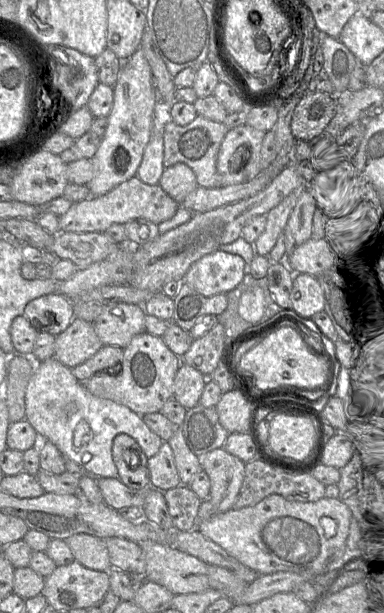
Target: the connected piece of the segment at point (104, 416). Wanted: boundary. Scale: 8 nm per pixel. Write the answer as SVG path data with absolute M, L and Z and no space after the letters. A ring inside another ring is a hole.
M52 358L38 362L29 381L25 396L25 419L37 431L40 441L50 441L64 458L69 458L96 478L117 478L112 458L114 438L119 434L131 436L147 458L154 456L163 440L143 421L142 416L127 406L92 395L79 381L72 369ZM81 420L90 426L90 440L81 447L73 444L74 430Z

